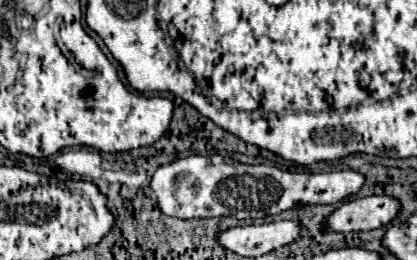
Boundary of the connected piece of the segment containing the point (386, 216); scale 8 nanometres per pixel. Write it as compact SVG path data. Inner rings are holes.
M372 195L346 201L328 217L328 227L334 231L370 231L390 223L400 213L400 201L388 195Z

